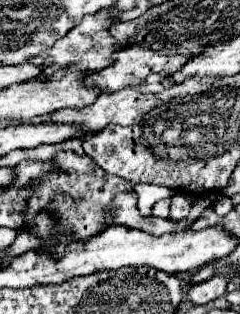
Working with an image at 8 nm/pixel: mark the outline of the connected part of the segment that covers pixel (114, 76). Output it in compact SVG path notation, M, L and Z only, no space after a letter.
M129 47L129 49L119 49L111 55L111 65L105 67L103 71L97 71L97 73L89 73L83 81L85 85L89 87L97 87L101 93L113 93L113 91L121 91L121 89L127 89L127 87L137 87L139 83L143 83L147 79L147 75L151 73L157 73L161 77L169 77L171 73L179 71L185 61L189 57L187 55L163 55L163 53L157 53L157 51L151 51L151 49L145 49L145 47Z

